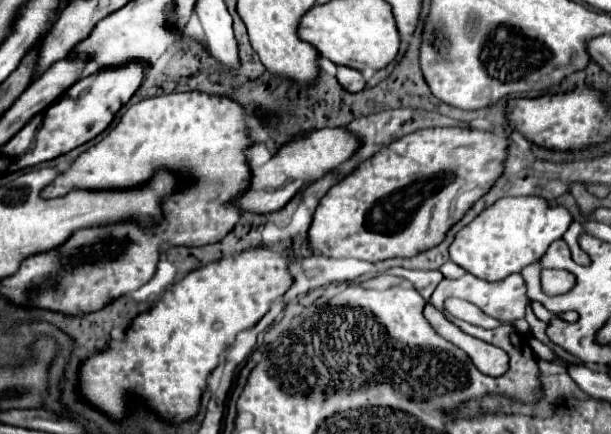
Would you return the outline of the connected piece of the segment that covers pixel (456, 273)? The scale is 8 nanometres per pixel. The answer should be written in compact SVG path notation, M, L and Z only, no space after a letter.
M446 262L440 266L440 272L444 274L444 278L460 278L466 274L466 270L454 262Z

